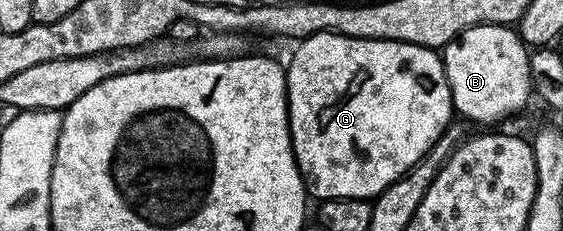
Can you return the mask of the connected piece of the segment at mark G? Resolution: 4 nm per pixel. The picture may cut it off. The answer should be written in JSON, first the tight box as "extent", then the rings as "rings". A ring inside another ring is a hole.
{"extent":[285,34,456,200],"rings":[[[314,34],[311,38],[301,39],[297,43],[298,51],[290,58],[290,66],[285,67],[286,71],[286,105],[290,111],[290,143],[294,145],[294,159],[298,165],[298,170],[302,174],[302,181],[305,182],[307,191],[311,195],[314,194],[318,200],[325,200],[328,198],[368,198],[375,199],[380,192],[384,192],[384,188],[388,188],[388,184],[392,184],[399,176],[406,174],[408,168],[412,168],[412,164],[416,164],[416,160],[423,158],[426,153],[432,148],[432,144],[436,144],[436,140],[446,130],[447,126],[451,125],[452,119],[455,117],[456,111],[454,108],[454,101],[452,100],[452,92],[450,85],[446,79],[446,69],[442,63],[442,55],[437,49],[429,46],[421,46],[420,44],[408,44],[407,42],[397,42],[396,40],[376,40],[375,38],[353,38],[352,36],[344,36],[343,34]]]}

